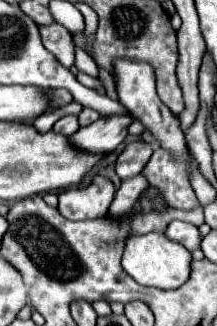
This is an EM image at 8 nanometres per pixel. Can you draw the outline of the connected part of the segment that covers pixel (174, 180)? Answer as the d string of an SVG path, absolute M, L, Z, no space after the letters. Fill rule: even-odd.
M155 149L151 161L143 169L149 187L159 191L159 201L175 209L195 209L199 205L195 191L187 179L187 163L183 159L171 159L167 151Z

